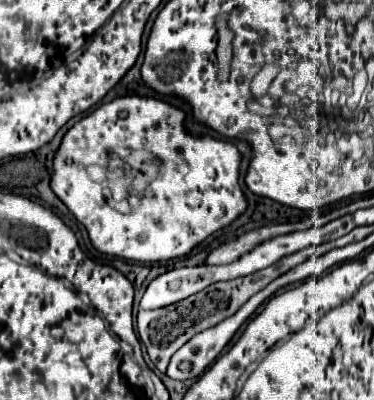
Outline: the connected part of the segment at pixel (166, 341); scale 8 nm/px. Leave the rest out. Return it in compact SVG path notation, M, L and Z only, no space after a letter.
M299 252L297 258L295 256L287 256L283 260L279 260L277 264L263 268L251 276L243 276L243 278L235 278L229 282L219 282L219 284L211 284L211 288L205 288L203 292L199 292L199 296L189 296L187 300L181 300L179 304L171 304L167 308L159 308L159 310L139 310L137 316L137 332L139 338L143 340L147 354L151 358L151 362L159 368L159 372L167 370L167 364L171 360L171 356L187 342L191 340L195 334L223 322L225 318L233 316L255 292L263 290L271 280L279 278L283 272L287 272L289 268L293 268L295 264L299 264Z

